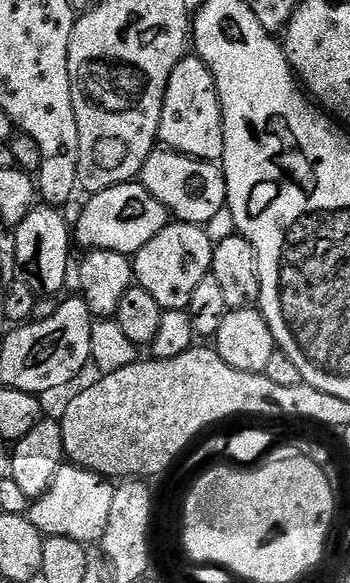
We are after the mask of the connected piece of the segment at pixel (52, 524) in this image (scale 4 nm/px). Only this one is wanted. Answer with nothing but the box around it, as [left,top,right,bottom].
[27,465,114,545]

